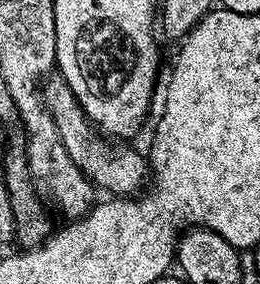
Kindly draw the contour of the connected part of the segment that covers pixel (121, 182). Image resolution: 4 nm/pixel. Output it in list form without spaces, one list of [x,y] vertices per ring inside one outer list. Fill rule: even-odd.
[[[53,73],[43,83],[42,93],[50,116],[54,116],[58,124],[58,136],[62,136],[62,144],[66,144],[66,152],[70,152],[70,160],[78,164],[78,168],[88,177],[93,187],[101,191],[109,190],[107,193],[112,196],[128,196],[139,191],[136,189],[143,184],[144,178],[146,182],[150,174],[150,166],[145,155],[143,158],[138,151],[131,150],[128,144],[117,144],[101,136],[84,115],[84,110],[78,104],[70,84],[66,84],[66,80],[60,73]]]

